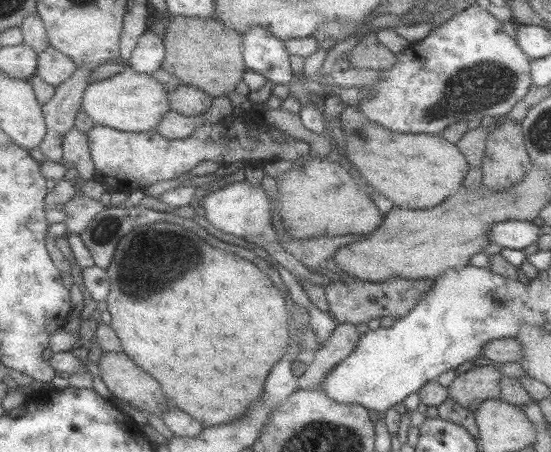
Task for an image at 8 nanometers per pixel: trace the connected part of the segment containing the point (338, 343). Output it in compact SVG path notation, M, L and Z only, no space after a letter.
M340 323L333 335L315 353L315 357L301 375L300 389L320 386L325 376L341 361L348 358L361 339L354 323Z

